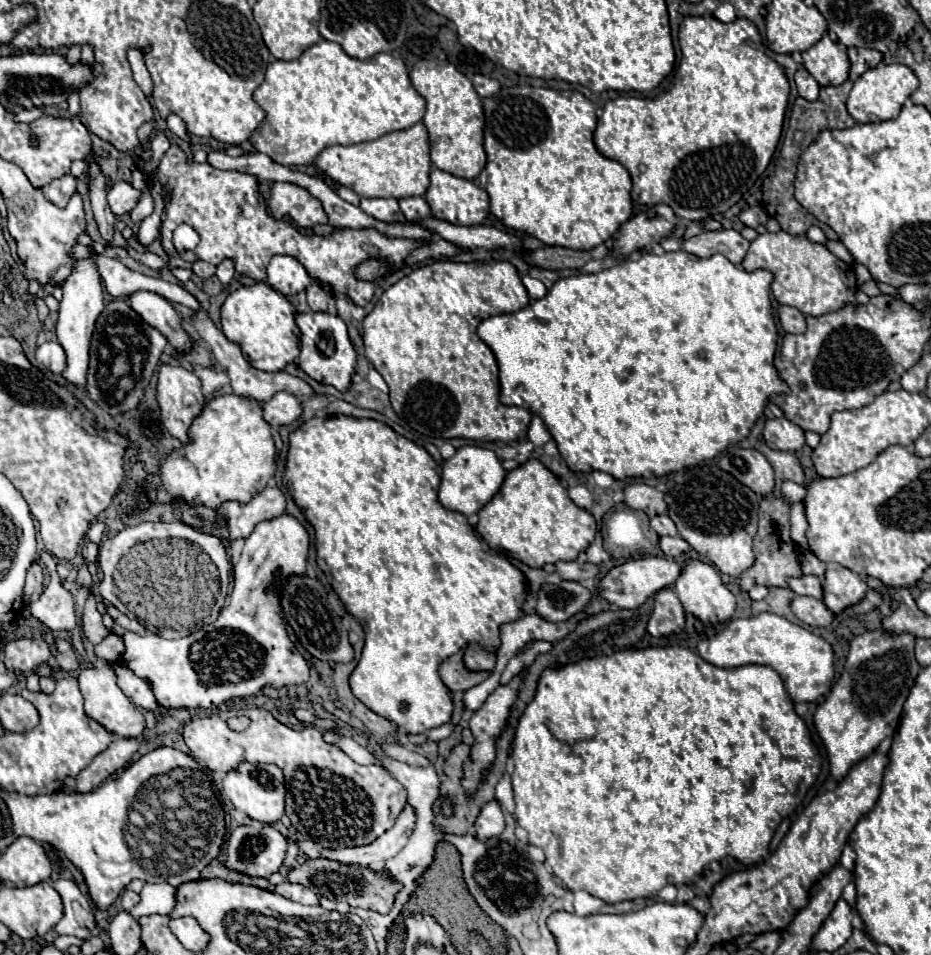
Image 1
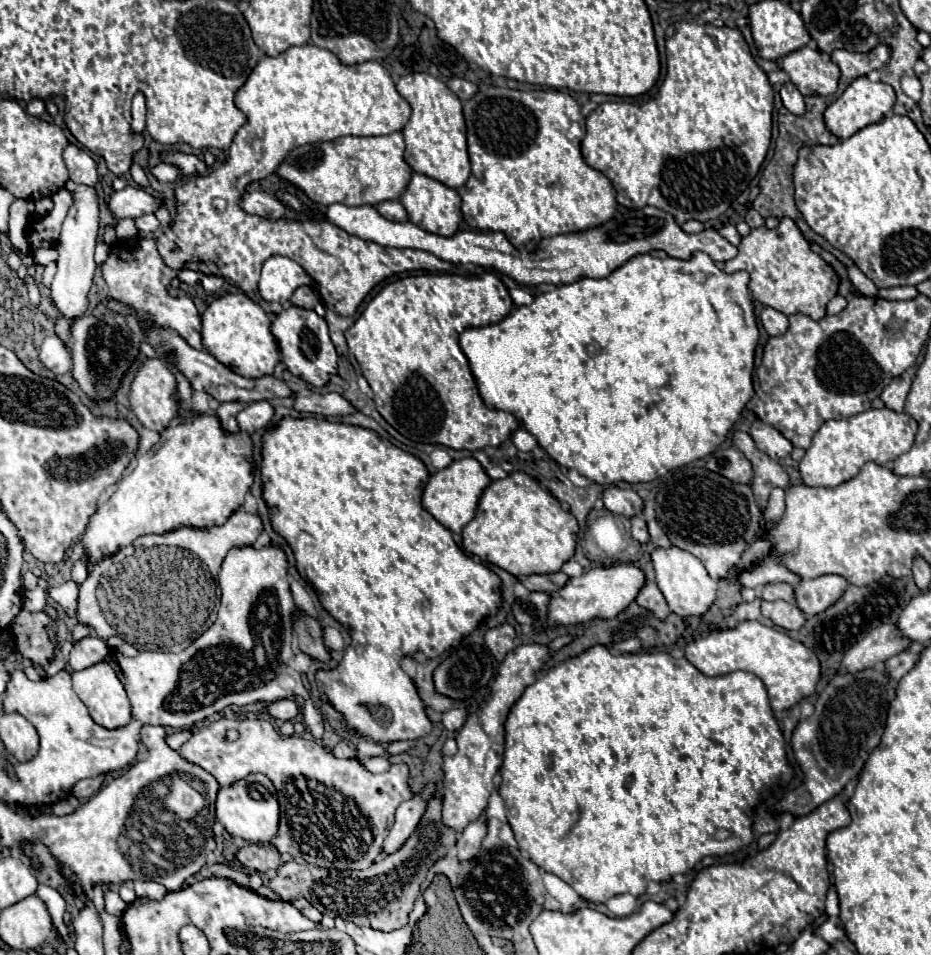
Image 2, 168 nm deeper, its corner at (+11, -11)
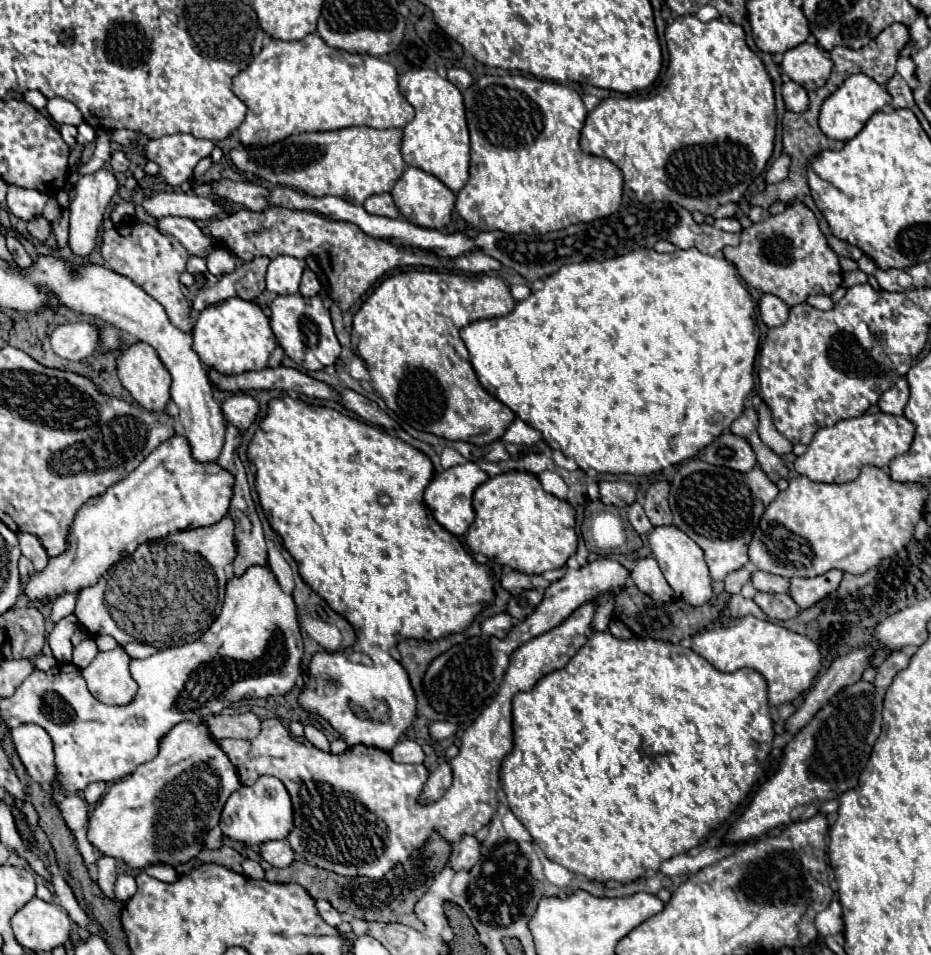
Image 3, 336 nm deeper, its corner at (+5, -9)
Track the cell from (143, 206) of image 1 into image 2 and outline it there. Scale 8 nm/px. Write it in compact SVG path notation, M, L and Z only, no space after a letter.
M147 214L141 218L135 218L135 224L141 232L155 232L159 228L159 220L155 218L155 214Z

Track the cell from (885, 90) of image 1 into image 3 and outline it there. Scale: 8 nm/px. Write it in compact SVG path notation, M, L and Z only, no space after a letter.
M853 74L849 76L849 80L843 82L843 86L825 100L825 104L821 106L821 114L819 114L819 126L825 132L825 136L835 138L835 140L851 140L857 132L861 132L861 128L865 126L865 122L879 110L883 110L887 104L891 102L891 94L879 86L873 78L865 76L865 74Z

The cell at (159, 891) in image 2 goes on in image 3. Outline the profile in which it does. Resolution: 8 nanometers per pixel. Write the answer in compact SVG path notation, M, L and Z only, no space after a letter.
M153 864L153 866L145 868L143 872L145 872L147 876L153 876L153 878L161 880L161 882L167 882L167 884L173 884L173 882L177 880L175 868L169 868L167 864Z

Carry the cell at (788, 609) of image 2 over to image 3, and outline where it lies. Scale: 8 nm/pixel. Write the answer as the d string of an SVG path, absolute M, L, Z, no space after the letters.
M757 592L757 596L753 600L773 620L791 620L791 618L797 618L801 612L801 608L797 608L795 600L789 594Z

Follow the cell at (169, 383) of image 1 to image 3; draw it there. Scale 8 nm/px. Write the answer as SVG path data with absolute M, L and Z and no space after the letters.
M137 342L133 346L129 346L119 362L117 362L117 376L123 384L123 388L129 390L129 394L149 412L165 412L169 400L171 400L171 394L169 394L169 388L171 388L171 376L169 376L169 370L163 366L163 362L159 360L157 352L145 344L145 342Z

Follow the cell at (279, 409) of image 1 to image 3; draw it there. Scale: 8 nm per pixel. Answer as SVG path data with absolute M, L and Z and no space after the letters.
M233 394L221 404L221 410L229 424L247 430L259 414L259 402L251 394Z

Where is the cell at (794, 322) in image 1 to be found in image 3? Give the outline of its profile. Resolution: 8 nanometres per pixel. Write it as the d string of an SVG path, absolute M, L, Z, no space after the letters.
M765 294L765 296L761 298L761 302L759 302L759 312L761 312L761 320L763 320L769 328L773 328L773 326L783 326L783 324L787 322L787 318L789 318L789 306L787 306L781 298L777 298L777 296L773 296L773 294Z

